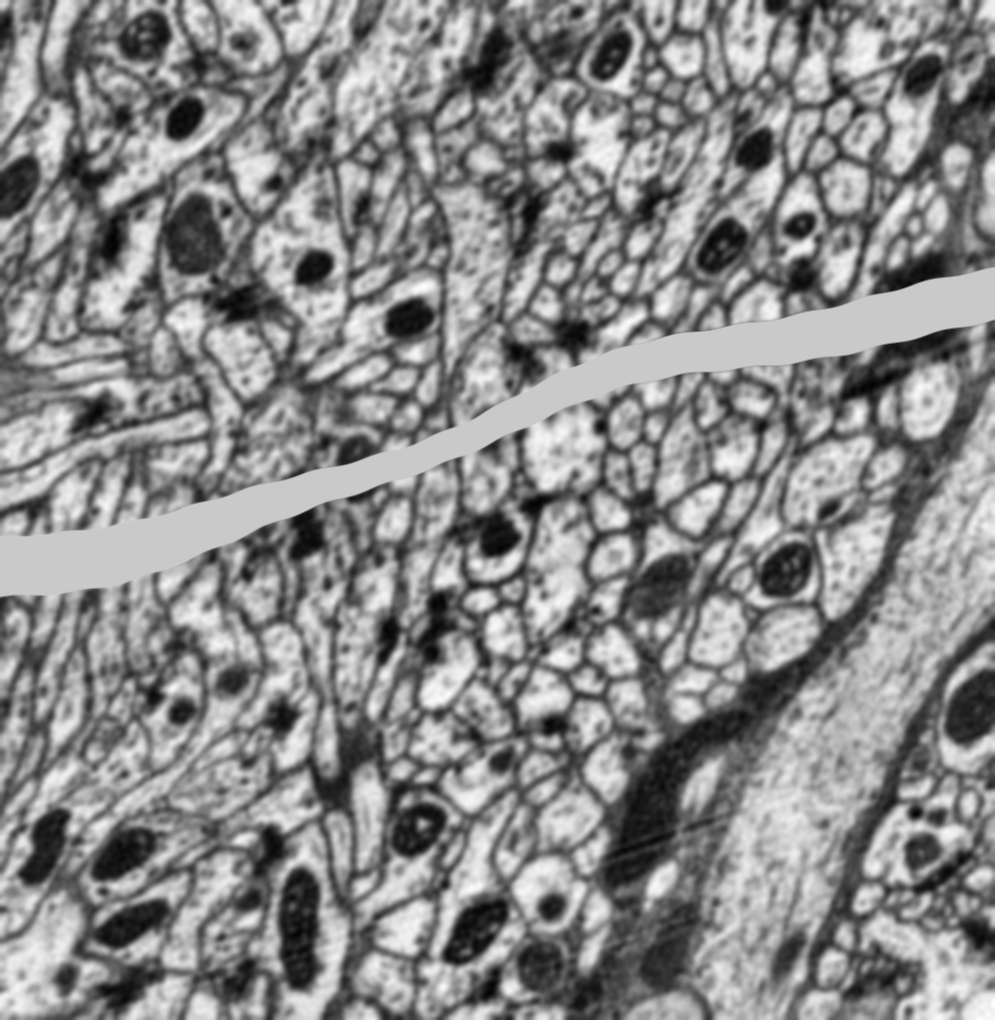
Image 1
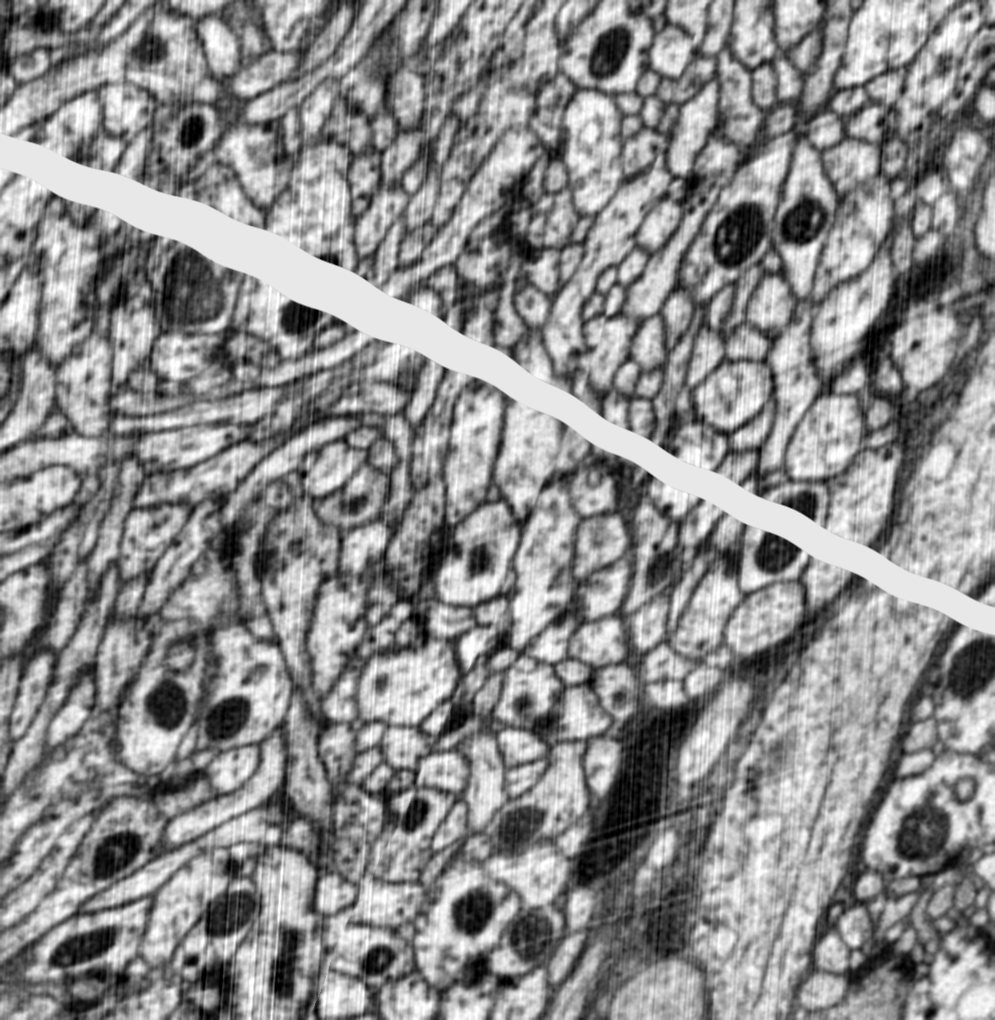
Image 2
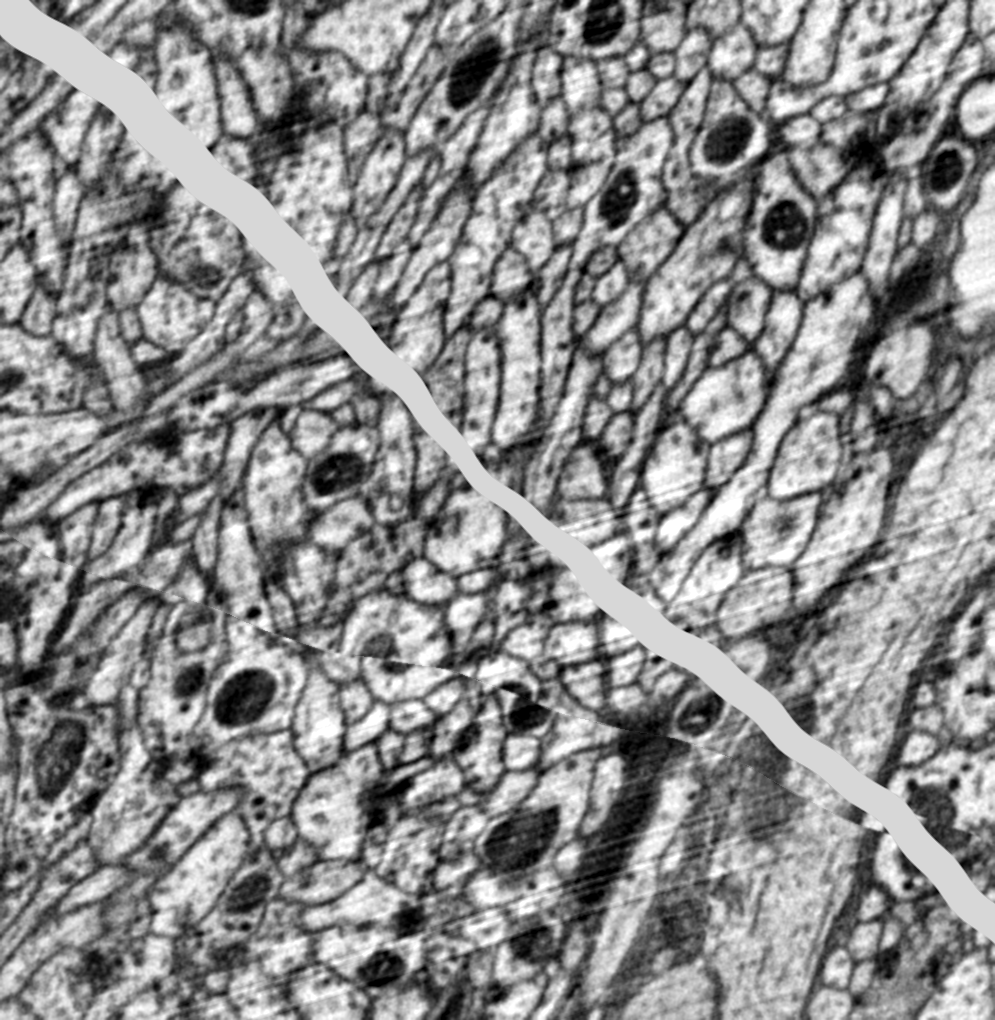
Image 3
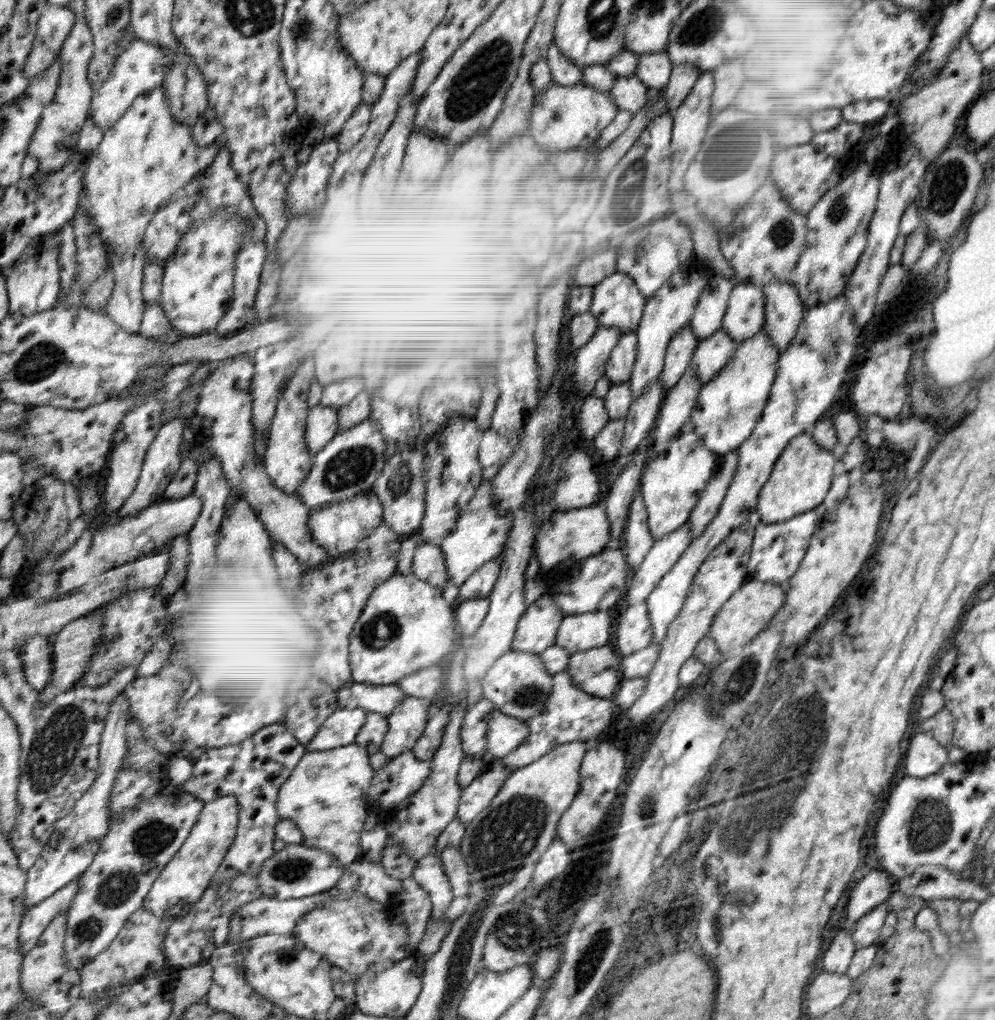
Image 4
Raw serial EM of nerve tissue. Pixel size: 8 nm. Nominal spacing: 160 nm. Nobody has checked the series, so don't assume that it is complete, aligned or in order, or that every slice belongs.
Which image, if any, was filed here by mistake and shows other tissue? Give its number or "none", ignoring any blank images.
none

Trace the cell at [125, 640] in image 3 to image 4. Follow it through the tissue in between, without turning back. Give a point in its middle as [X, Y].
[76, 840]

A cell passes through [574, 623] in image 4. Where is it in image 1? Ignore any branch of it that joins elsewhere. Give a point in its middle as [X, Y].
[610, 648]

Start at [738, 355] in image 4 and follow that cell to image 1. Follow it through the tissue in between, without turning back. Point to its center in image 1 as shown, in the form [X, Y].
[734, 446]

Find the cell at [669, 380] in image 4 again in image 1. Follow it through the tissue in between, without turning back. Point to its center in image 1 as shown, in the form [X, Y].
[712, 405]

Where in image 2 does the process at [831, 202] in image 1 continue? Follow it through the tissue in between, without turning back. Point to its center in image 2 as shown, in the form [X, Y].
[850, 164]

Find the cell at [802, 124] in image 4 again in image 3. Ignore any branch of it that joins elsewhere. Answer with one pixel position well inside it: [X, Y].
[805, 131]

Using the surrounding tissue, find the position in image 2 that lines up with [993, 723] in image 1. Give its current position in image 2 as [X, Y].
[987, 698]

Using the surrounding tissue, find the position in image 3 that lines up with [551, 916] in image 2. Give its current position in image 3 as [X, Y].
[560, 927]

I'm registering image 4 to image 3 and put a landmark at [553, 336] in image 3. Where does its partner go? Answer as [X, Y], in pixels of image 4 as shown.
[559, 345]

